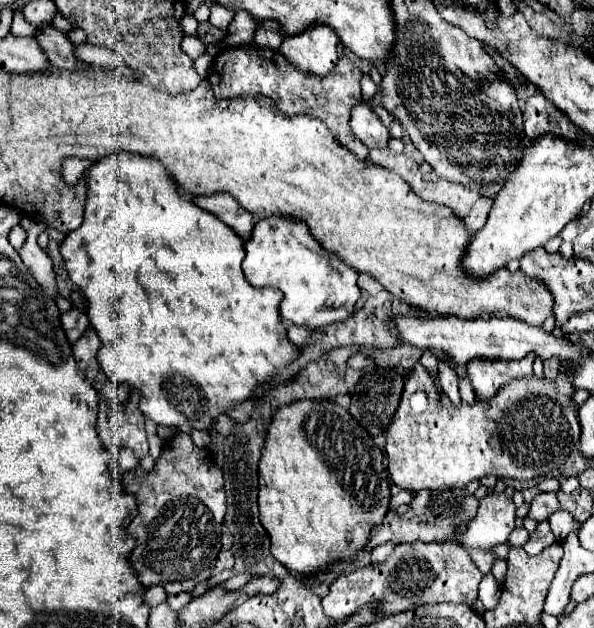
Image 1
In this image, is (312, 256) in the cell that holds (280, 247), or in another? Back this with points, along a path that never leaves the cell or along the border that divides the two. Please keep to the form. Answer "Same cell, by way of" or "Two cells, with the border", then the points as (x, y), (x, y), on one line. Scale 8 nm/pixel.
Same cell, by way of (296, 252)

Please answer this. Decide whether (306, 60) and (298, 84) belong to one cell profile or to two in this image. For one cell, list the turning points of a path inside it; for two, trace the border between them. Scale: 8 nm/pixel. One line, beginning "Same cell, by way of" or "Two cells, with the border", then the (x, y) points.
Two cells, with the border (280, 52), (284, 59), (287, 59), (288, 63), (296, 68), (296, 71), (301, 71), (304, 75), (313, 75), (324, 79), (332, 71)

